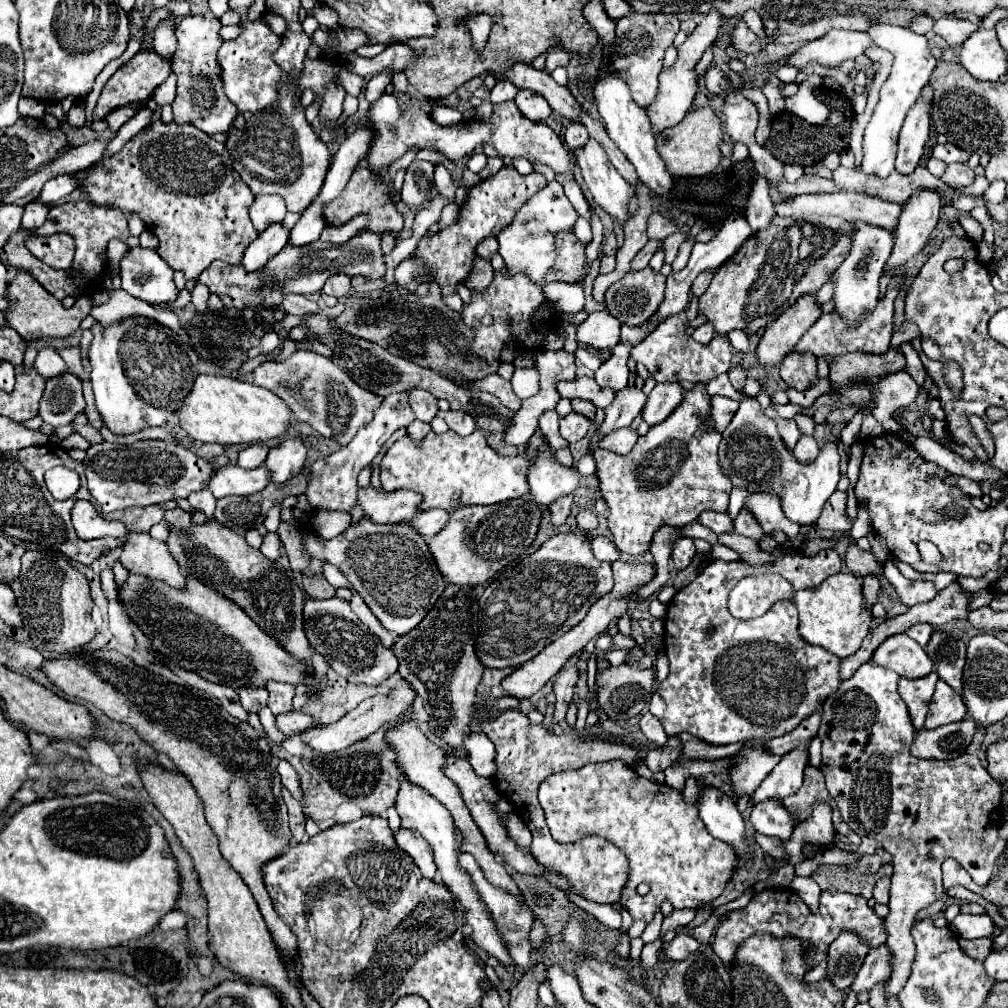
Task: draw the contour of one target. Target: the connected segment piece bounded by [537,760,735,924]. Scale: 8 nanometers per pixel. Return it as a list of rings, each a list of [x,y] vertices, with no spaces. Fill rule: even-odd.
[[[609,760],[609,762],[597,762],[587,764],[579,770],[567,770],[549,776],[539,786],[539,804],[545,812],[547,826],[551,830],[551,836],[561,844],[573,844],[577,840],[583,840],[585,836],[601,836],[609,842],[613,842],[629,860],[629,880],[621,890],[621,904],[629,910],[633,920],[653,920],[655,912],[661,908],[661,904],[667,900],[673,904],[673,908],[697,908],[703,902],[713,902],[727,886],[727,882],[733,876],[735,870],[735,854],[727,844],[721,840],[715,840],[703,820],[699,818],[699,798],[693,804],[687,804],[683,800],[683,794],[669,788],[667,784],[647,780],[643,776],[637,776],[623,760]],[[647,882],[651,886],[649,894],[639,896],[635,888]]]

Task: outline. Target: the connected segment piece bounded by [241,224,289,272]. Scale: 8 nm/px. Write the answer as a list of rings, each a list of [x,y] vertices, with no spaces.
[[[271,224],[265,232],[261,232],[243,252],[241,266],[247,272],[255,272],[265,268],[265,264],[285,248],[289,240],[289,230],[283,224]]]

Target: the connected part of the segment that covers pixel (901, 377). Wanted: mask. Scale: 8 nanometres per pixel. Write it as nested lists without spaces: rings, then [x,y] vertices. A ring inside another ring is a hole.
[[[901,370],[891,376],[885,376],[873,388],[877,390],[873,416],[883,426],[885,432],[893,432],[893,426],[889,426],[893,414],[901,408],[907,408],[911,402],[915,402],[919,394],[919,384],[905,370]]]

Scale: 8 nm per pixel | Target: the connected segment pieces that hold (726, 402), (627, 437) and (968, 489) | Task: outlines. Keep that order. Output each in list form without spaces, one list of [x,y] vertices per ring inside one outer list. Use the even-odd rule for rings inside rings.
[[[713,396],[711,398],[711,420],[717,432],[723,432],[727,424],[731,422],[731,416],[735,416],[735,410],[739,408],[739,402],[725,398],[725,396]]]
[[[623,428],[623,430],[615,430],[611,432],[611,436],[607,436],[607,440],[603,440],[603,448],[611,450],[615,454],[629,454],[631,448],[635,446],[639,434],[633,428]]]
[[[949,476],[949,478],[947,478],[947,482],[949,482],[949,484],[957,484],[957,486],[959,486],[965,494],[969,494],[969,496],[983,496],[983,492],[981,492],[981,484],[973,482],[973,480],[969,480],[969,478]]]

